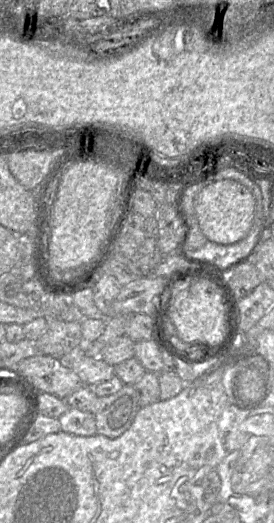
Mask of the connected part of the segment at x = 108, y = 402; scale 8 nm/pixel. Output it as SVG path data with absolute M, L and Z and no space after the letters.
M126 385L110 396L99 398L99 407L94 414L97 434L115 439L124 434L132 425L140 406L138 393L134 385Z

